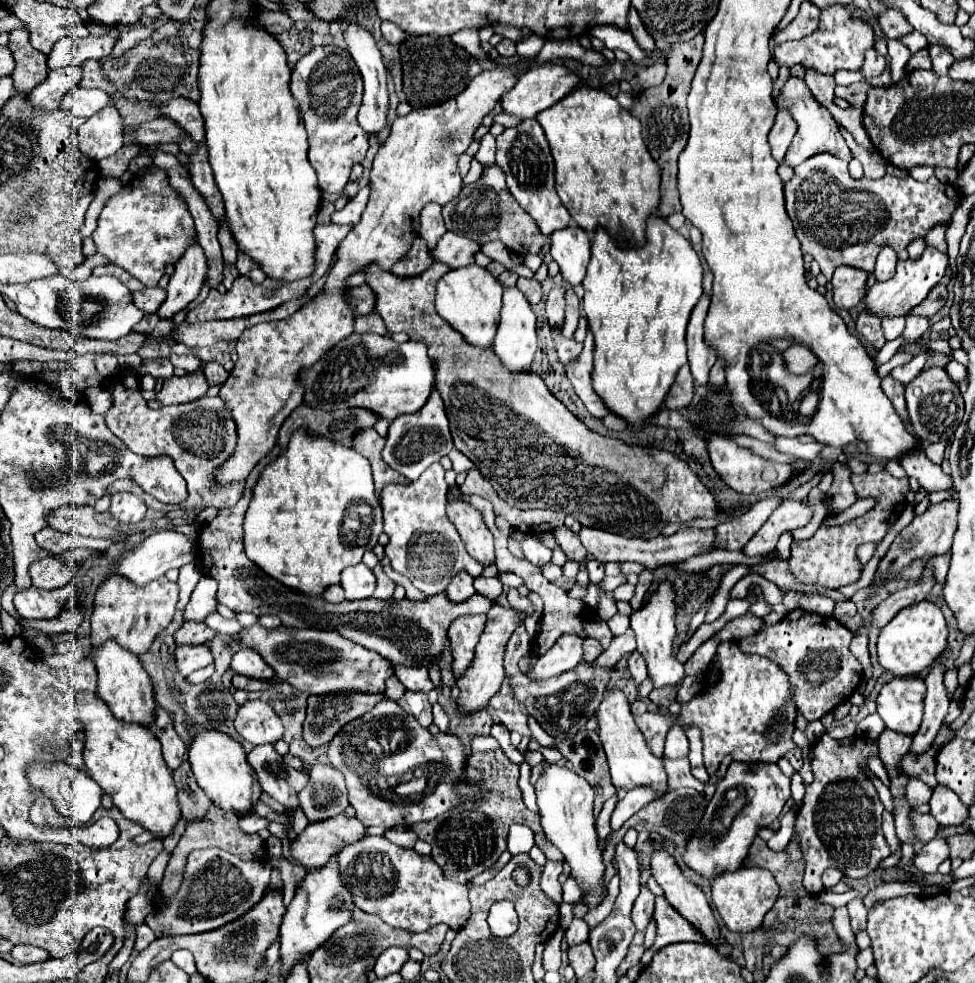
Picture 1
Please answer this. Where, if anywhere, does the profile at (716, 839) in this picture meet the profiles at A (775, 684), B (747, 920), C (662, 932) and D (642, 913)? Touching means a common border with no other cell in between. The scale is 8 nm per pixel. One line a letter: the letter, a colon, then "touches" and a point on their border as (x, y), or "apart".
A: touches (754, 762)
B: touches (727, 870)
C: apart
D: apart

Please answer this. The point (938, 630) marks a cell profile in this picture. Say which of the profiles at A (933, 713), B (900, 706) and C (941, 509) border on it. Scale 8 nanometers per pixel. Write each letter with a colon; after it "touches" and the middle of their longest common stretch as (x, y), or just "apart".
A: touches (938, 656)
B: touches (906, 676)
C: apart

